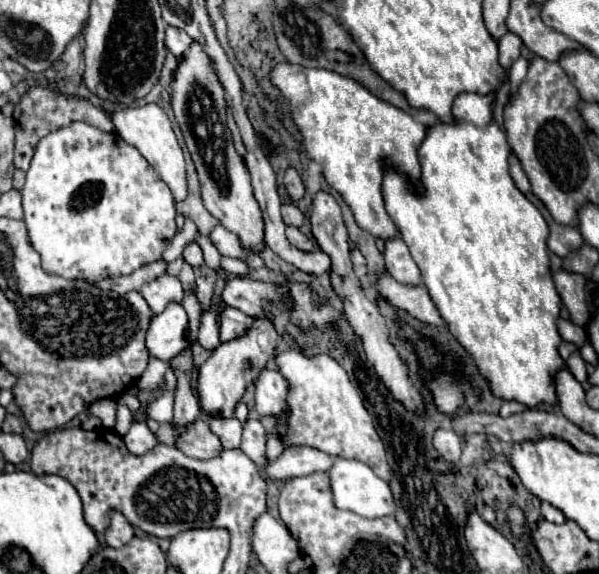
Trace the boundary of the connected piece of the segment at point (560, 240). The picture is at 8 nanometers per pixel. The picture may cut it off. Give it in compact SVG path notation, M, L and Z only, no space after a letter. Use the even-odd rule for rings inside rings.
M526 192L524 196L526 196L526 198L540 210L540 214L544 216L544 220L546 220L546 224L548 224L548 230L550 230L548 248L550 248L554 254L566 256L566 254L570 254L572 250L580 248L582 236L580 236L580 232L578 232L574 226L562 226L562 224L554 222L554 218L552 218L550 212L546 210L546 206L544 206L532 192Z

